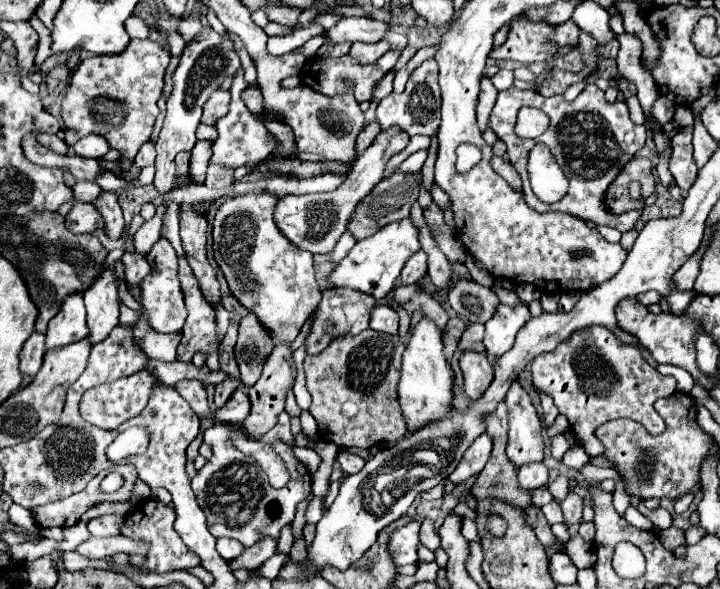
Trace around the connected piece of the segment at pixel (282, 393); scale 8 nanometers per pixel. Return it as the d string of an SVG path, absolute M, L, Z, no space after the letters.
M278 344L272 350L270 358L266 360L260 380L248 390L250 402L252 402L252 410L250 410L250 416L242 424L250 432L250 436L258 438L258 436L266 434L278 422L278 414L284 410L286 394L294 386L294 380L296 380L294 378L294 358L292 358L292 352L290 352L290 344Z

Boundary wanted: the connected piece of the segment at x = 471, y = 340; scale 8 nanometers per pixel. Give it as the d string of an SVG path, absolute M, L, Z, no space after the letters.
M470 324L460 338L458 350L470 350L476 342L482 342L482 336L484 336L484 324Z

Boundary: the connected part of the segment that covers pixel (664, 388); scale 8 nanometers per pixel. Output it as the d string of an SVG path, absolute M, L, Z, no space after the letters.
M604 326L578 330L558 344L556 350L536 356L532 362L532 382L536 390L554 400L559 413L568 418L574 434L592 458L604 452L602 444L594 438L594 430L608 420L630 418L644 424L650 434L662 434L664 420L658 416L654 402L676 390L672 376L662 376L642 358L636 346L620 344Z

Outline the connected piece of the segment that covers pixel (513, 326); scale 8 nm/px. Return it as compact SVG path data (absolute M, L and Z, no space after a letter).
M518 302L516 306L498 304L498 312L494 312L492 320L486 322L486 336L484 346L488 354L502 356L514 346L514 336L518 334L518 328L530 320L532 314L528 310L526 302Z

